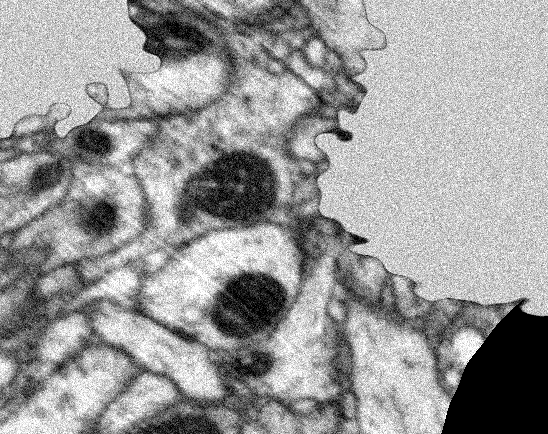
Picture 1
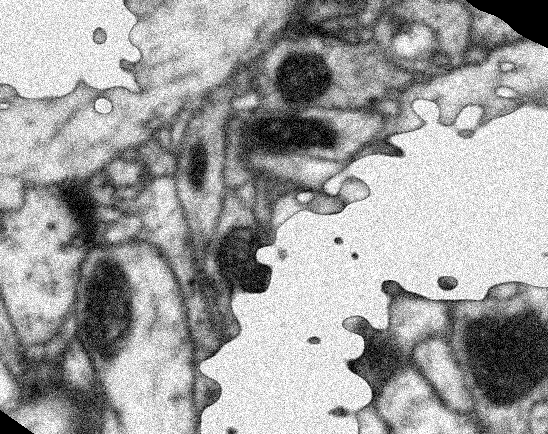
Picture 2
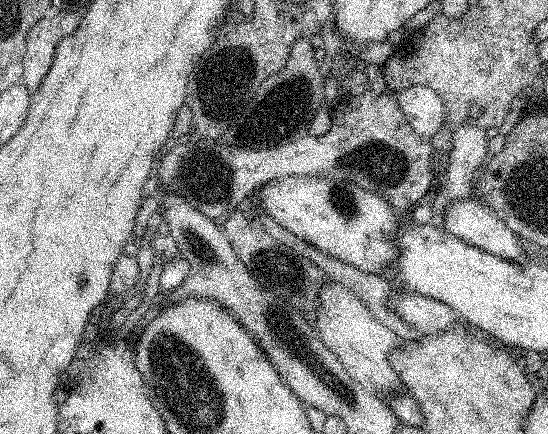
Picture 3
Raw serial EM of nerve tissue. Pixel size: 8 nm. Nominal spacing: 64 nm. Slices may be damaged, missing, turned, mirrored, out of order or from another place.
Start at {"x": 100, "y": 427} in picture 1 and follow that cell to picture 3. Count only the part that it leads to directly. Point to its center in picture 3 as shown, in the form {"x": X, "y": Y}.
{"x": 467, "y": 220}

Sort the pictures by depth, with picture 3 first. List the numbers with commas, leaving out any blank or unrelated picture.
3, 2, 1

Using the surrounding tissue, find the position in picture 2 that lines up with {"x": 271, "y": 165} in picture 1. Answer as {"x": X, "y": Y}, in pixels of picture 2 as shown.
{"x": 223, "y": 228}

